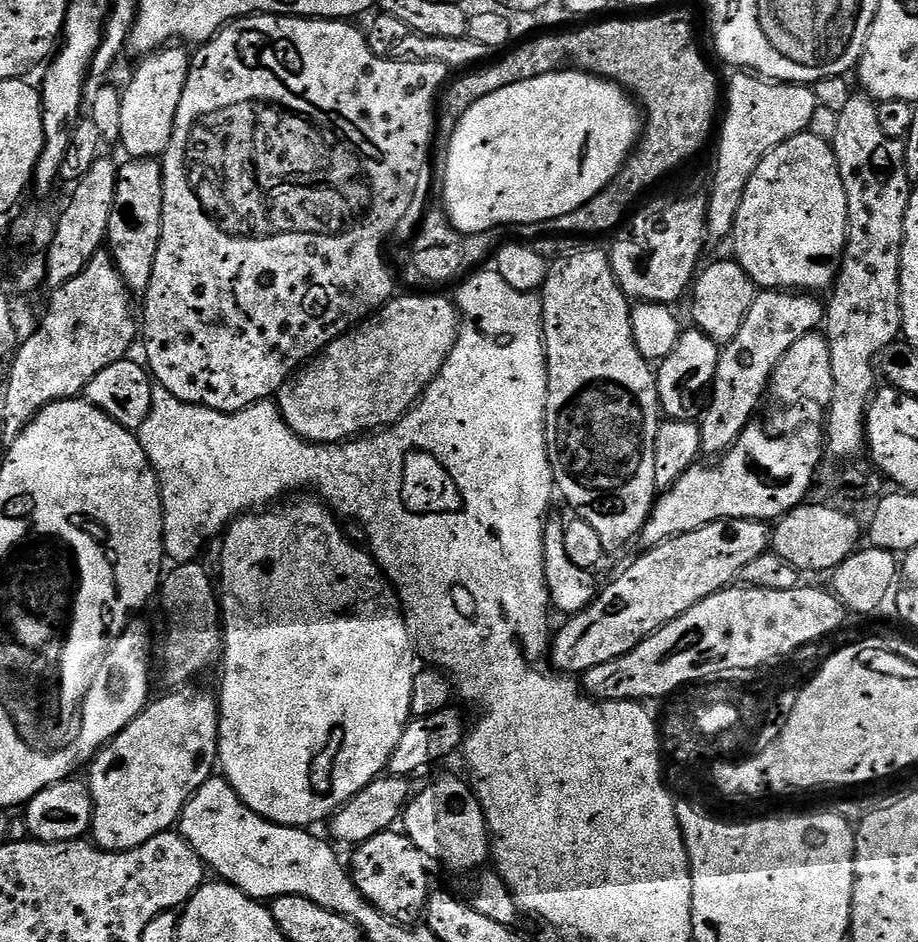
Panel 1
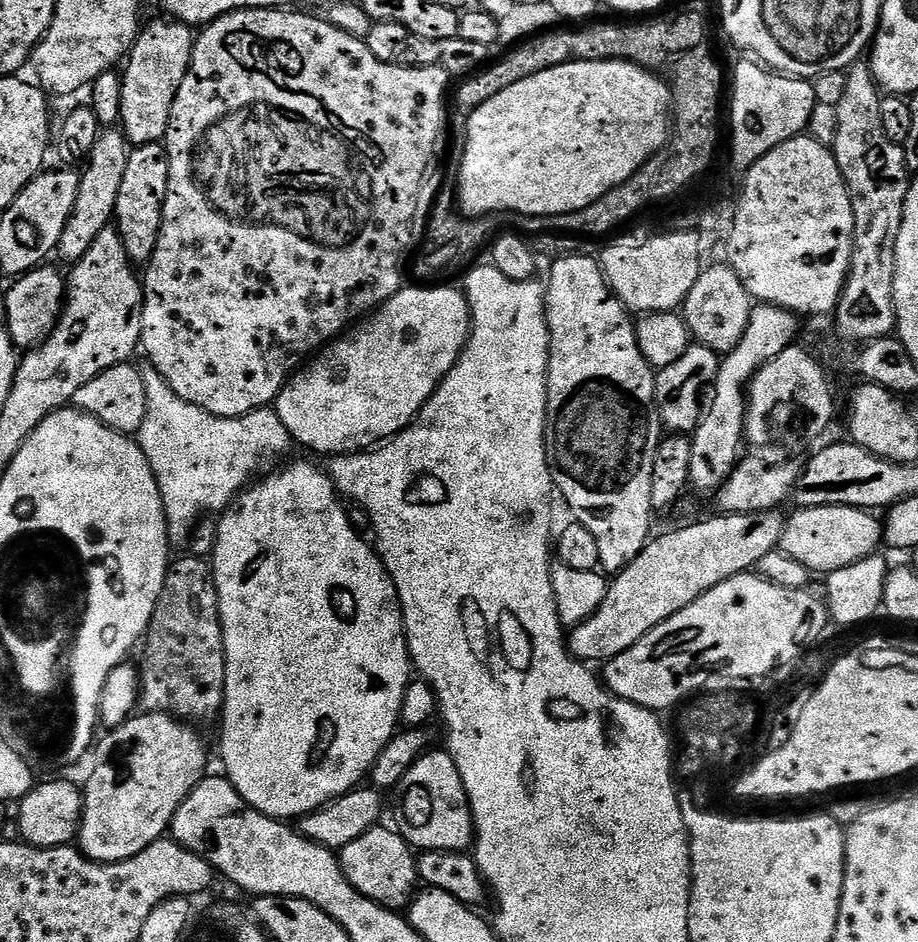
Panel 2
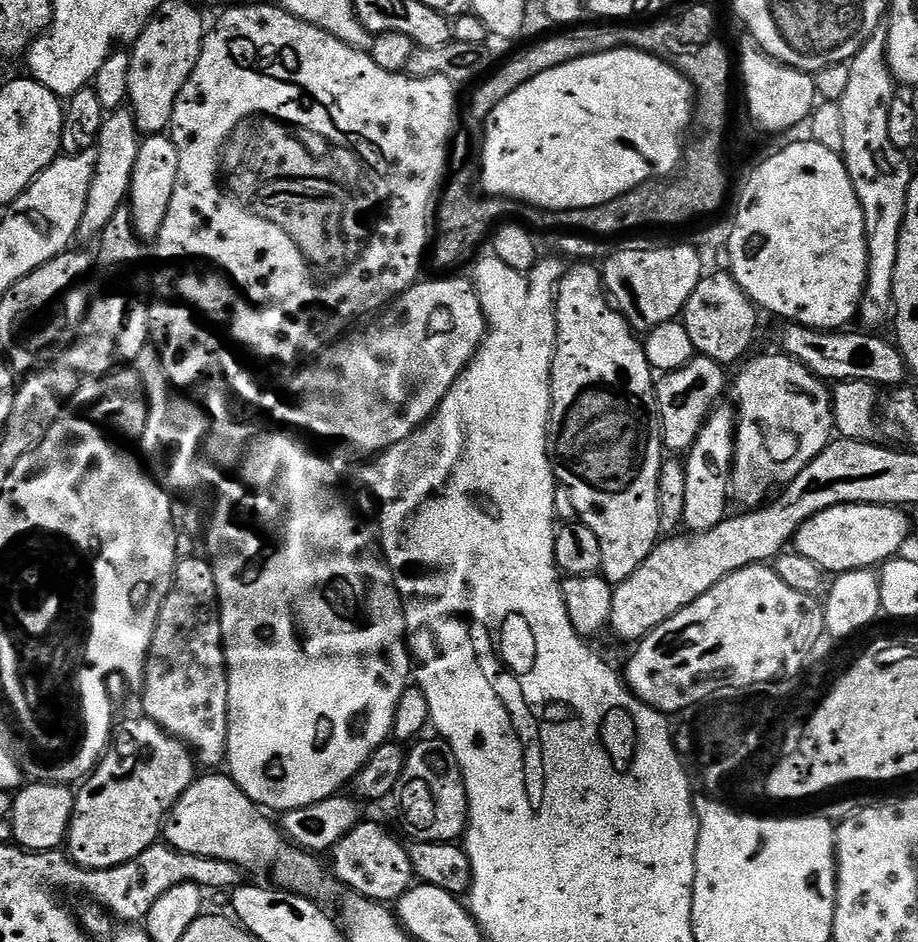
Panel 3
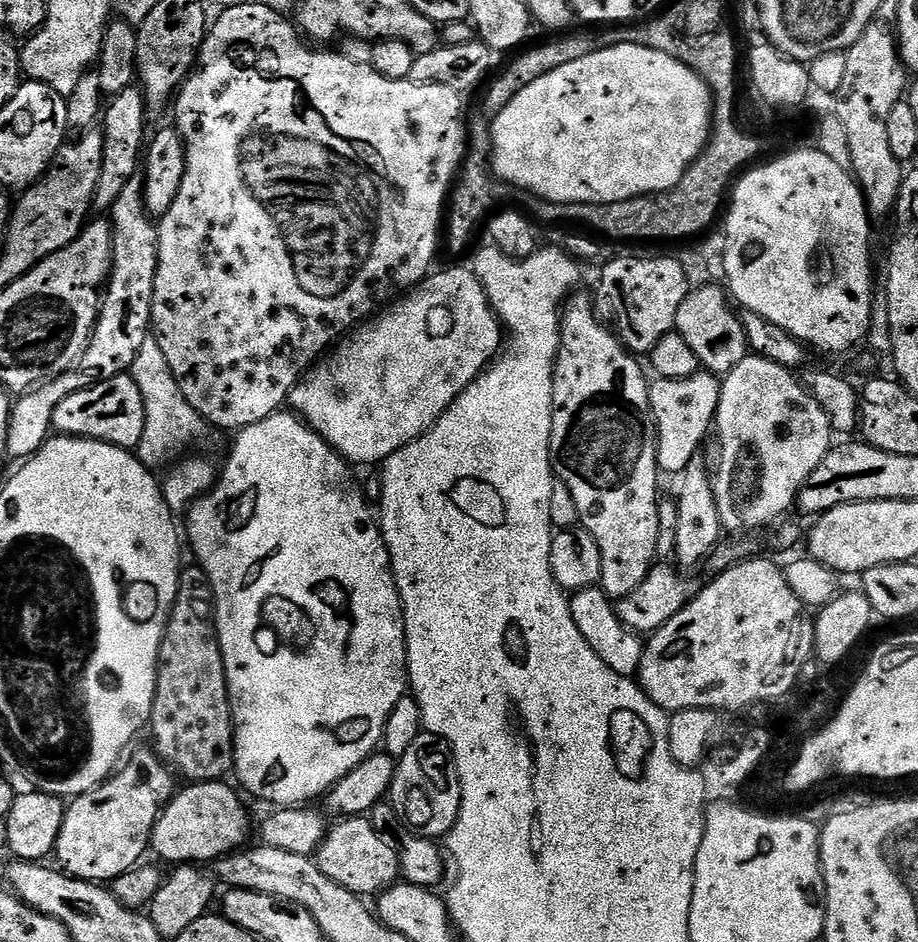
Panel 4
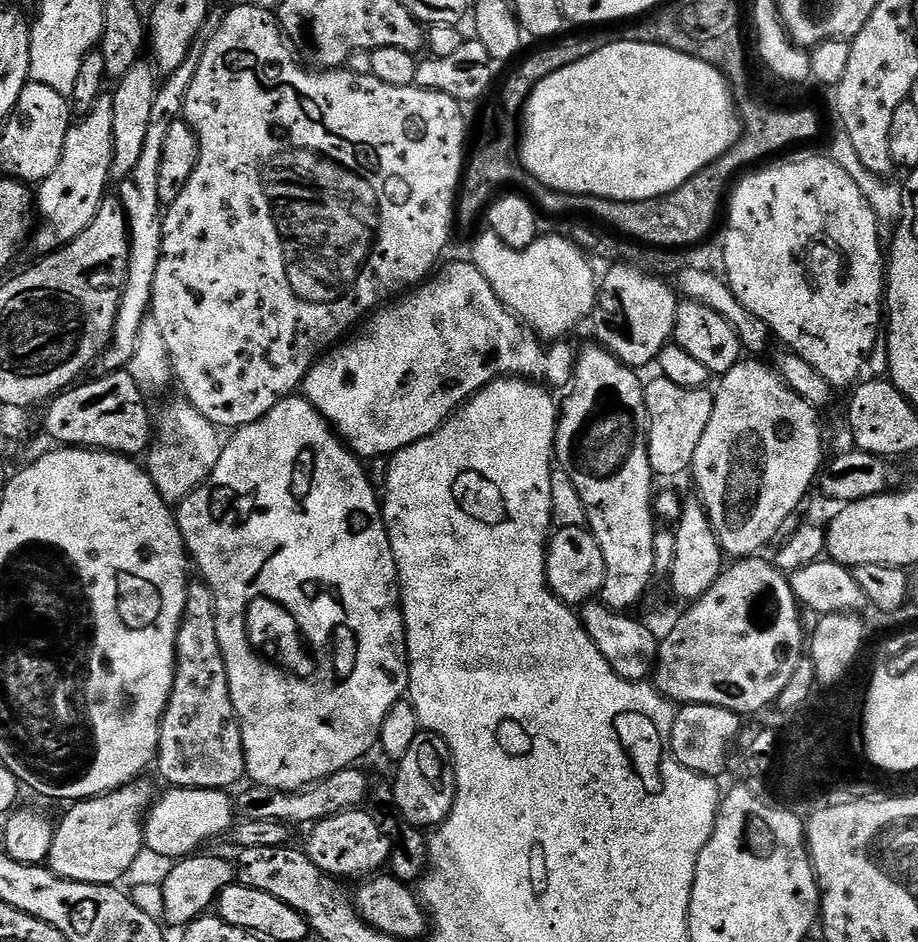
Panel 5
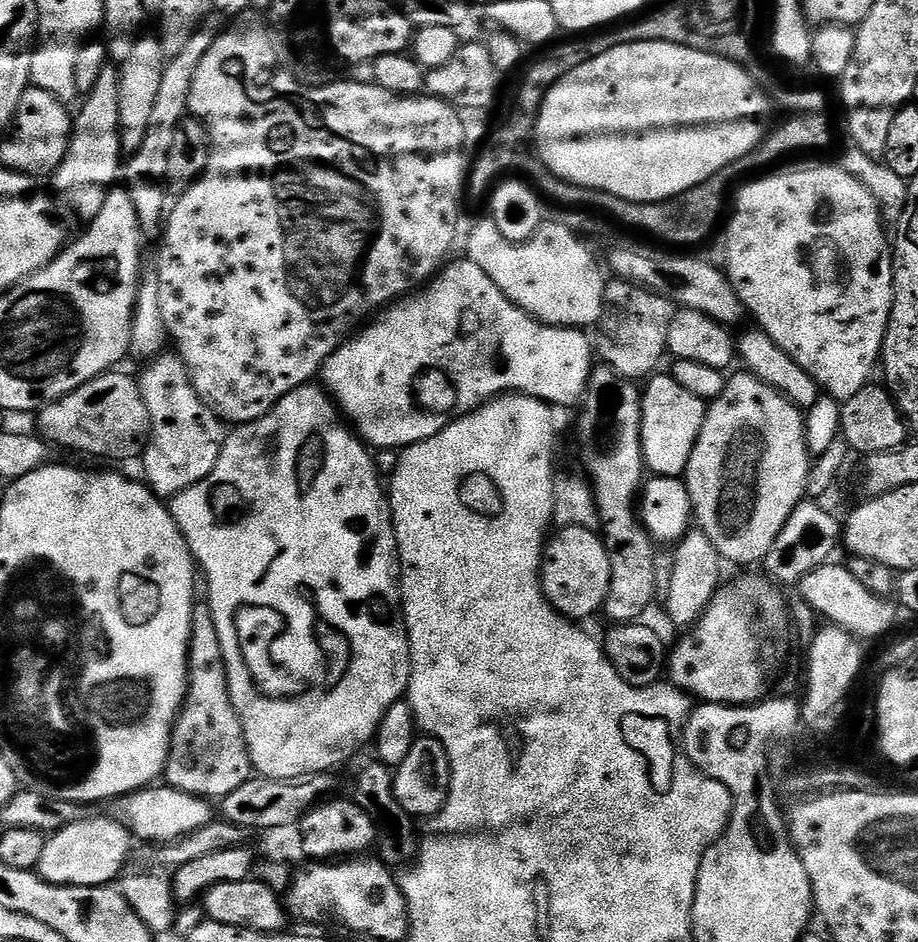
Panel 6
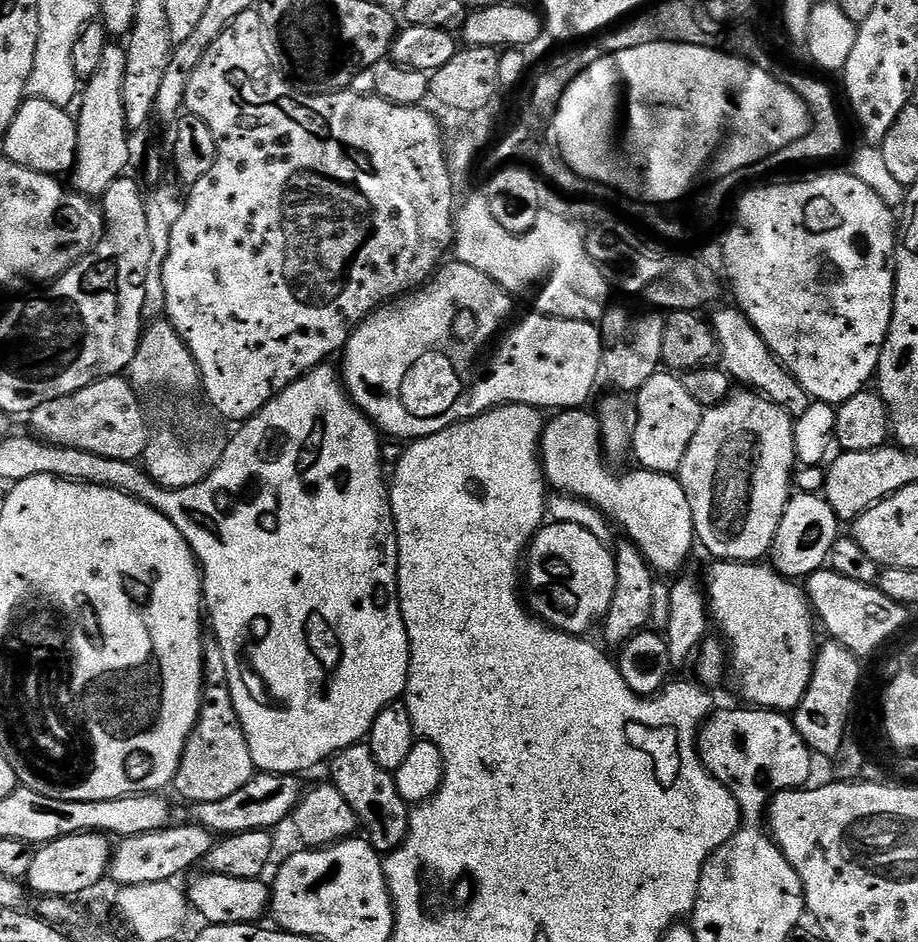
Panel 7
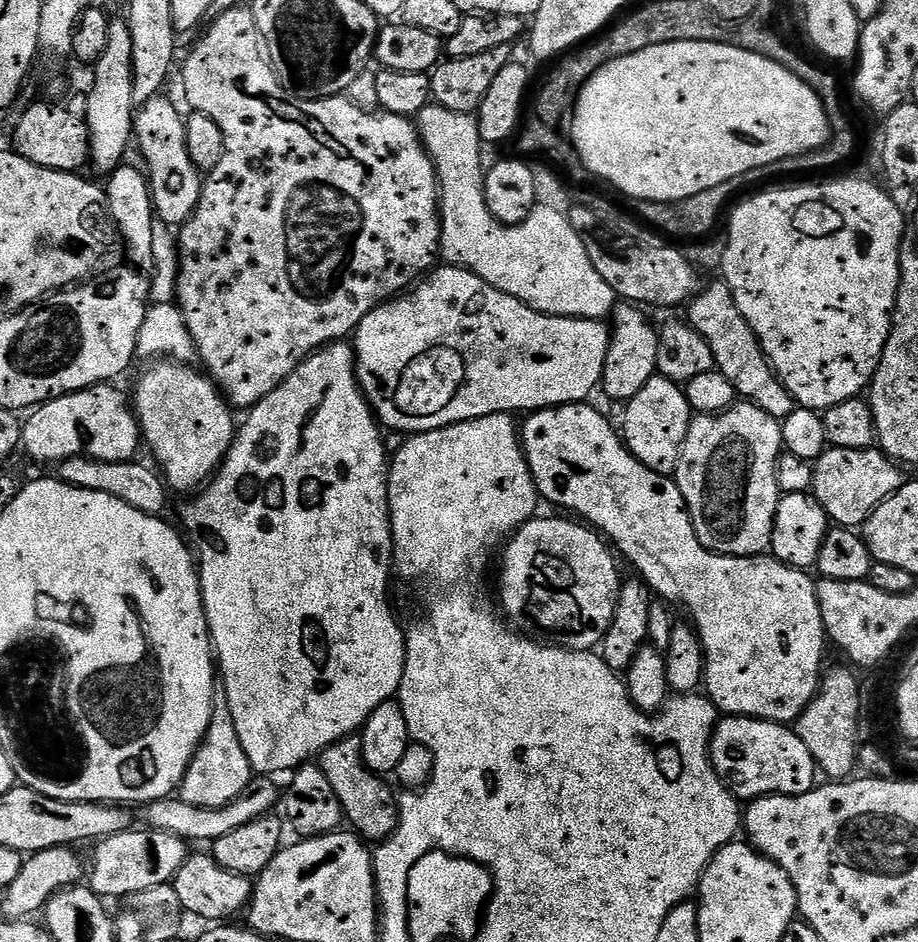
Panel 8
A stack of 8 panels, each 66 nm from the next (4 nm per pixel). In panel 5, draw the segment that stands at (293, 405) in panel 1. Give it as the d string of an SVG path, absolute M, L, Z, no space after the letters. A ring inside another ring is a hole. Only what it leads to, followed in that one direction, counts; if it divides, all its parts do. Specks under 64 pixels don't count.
M446 264L423 284L381 307L355 335L321 356L306 374L302 385L304 399L315 406L318 414L332 425L333 432L361 458L391 458L406 446L434 434L464 401L498 379L527 378L548 386L567 385L571 381L577 353L574 348L572 352L568 342L546 346L500 301L475 264Z

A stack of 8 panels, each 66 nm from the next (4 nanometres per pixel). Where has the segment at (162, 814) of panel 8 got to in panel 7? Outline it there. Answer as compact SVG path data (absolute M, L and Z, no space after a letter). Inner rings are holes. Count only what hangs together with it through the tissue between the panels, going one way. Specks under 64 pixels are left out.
M257 771L234 794L218 802L202 802L193 804L187 810L187 819L194 824L200 824L211 832L221 837L233 836L239 832L259 832L261 830L275 829L275 824L280 824L291 817L292 812L298 806L298 802L304 796L306 784L296 774L278 774L277 772Z

